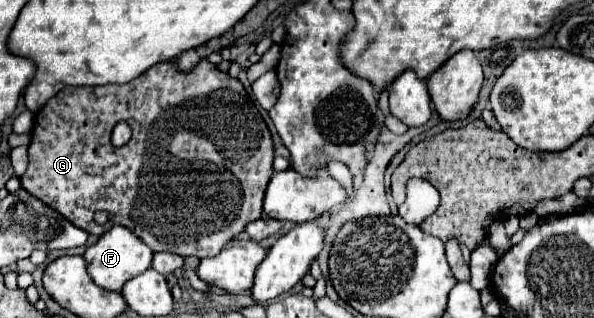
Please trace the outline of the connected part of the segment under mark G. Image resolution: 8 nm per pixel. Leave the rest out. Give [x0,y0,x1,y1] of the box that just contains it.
[20,59,274,259]

